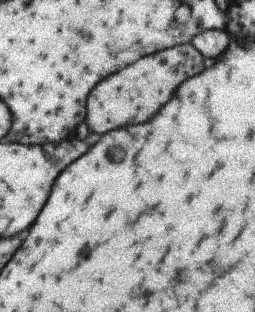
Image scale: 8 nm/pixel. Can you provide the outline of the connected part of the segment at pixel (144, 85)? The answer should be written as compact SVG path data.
M191 43L180 44L136 60L134 64L118 70L116 74L98 82L86 98L86 124L92 132L104 134L112 128L138 124L148 120L174 92L174 88L194 72L202 70L200 53Z

